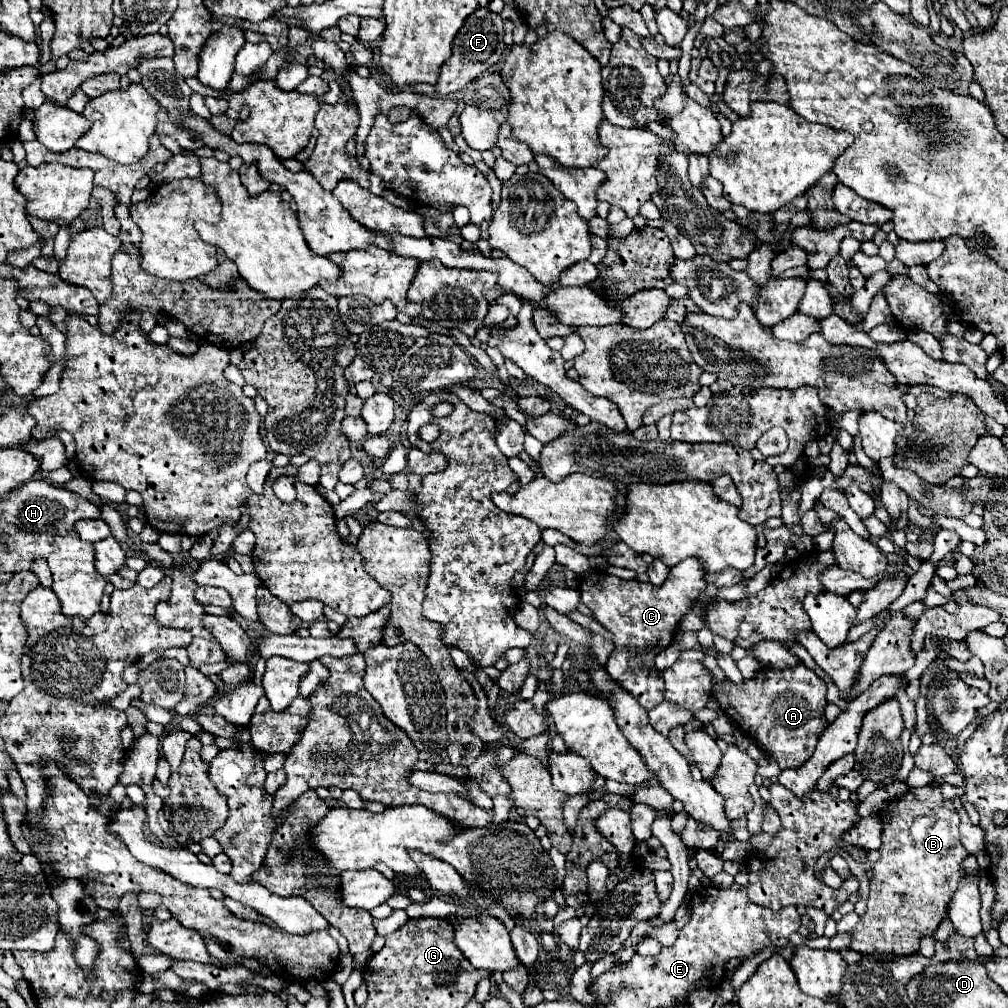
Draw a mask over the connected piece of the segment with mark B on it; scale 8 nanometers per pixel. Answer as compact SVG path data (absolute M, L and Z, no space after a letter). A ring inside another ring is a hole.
M923 786L911 788L903 798L889 804L879 814L883 822L883 844L879 848L881 858L873 866L871 892L867 910L859 916L857 926L851 930L851 950L859 954L893 954L907 956L919 950L921 936L933 936L935 928L947 916L947 904L953 898L961 880L961 862L967 856L959 840L959 814L953 800L943 798L941 788Z

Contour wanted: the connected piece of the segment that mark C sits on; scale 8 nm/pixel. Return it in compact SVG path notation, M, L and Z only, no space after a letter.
M687 558L673 566L661 588L637 580L621 580L609 574L601 574L597 582L593 582L593 572L583 574L581 600L593 612L595 620L613 634L613 652L605 668L645 710L655 708L665 692L665 682L653 660L673 642L677 622L691 610L691 594L697 596L707 586L705 574L707 570L697 558Z

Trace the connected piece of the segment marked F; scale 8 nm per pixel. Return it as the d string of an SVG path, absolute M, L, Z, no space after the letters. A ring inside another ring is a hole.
M477 8L461 26L461 30L457 32L453 46L451 46L451 58L445 60L445 64L441 66L441 76L435 84L437 94L447 96L453 94L461 88L465 88L469 82L477 80L483 72L487 72L493 64L497 64L501 60L501 54L505 52L505 42L503 42L503 20L499 14L489 12L485 8Z

